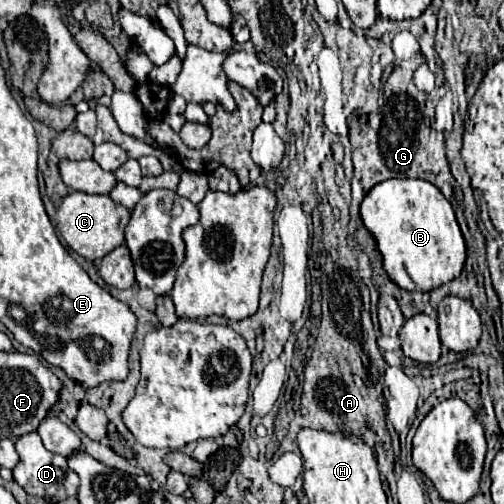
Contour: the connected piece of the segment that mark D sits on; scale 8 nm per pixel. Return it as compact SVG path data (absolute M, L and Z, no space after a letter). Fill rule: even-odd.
M33 431L33 433L27 433L23 437L19 437L19 441L15 443L17 447L17 453L21 457L19 465L13 469L13 477L15 481L31 495L39 495L39 497L47 497L49 495L49 501L51 503L57 503L61 499L67 499L69 495L73 497L79 489L79 475L69 469L67 465L67 457L63 455L57 455L57 453L51 453L45 449L41 437Z

